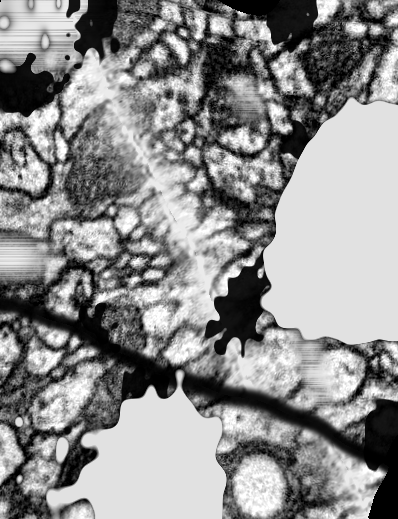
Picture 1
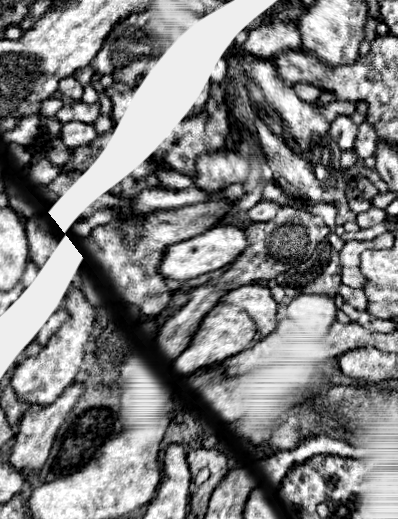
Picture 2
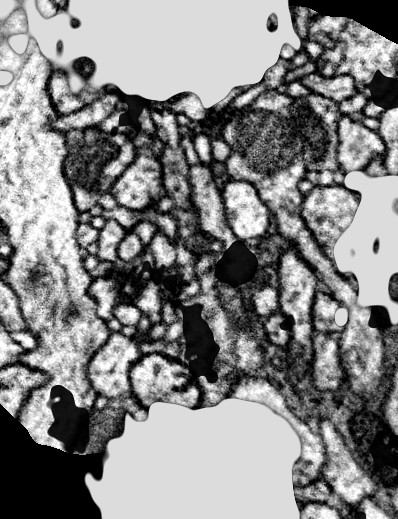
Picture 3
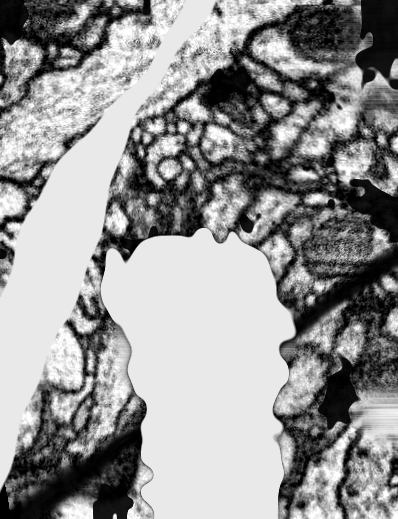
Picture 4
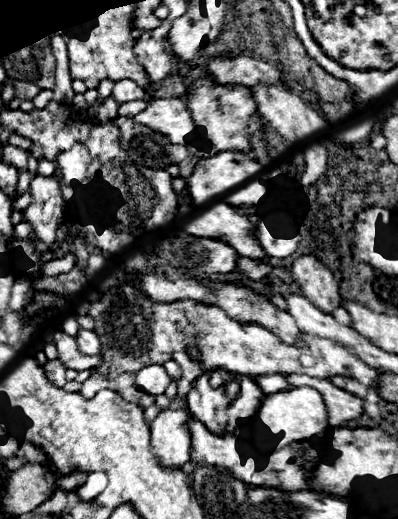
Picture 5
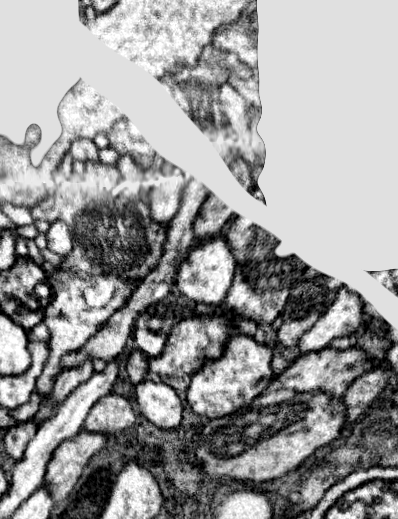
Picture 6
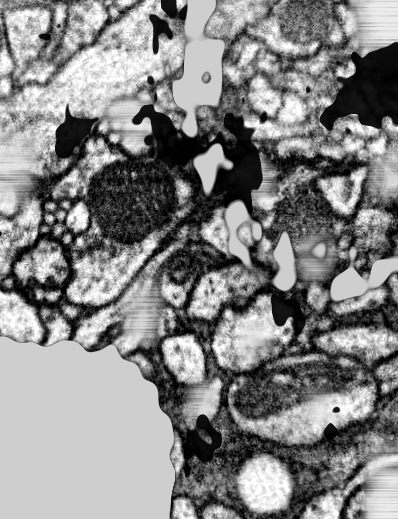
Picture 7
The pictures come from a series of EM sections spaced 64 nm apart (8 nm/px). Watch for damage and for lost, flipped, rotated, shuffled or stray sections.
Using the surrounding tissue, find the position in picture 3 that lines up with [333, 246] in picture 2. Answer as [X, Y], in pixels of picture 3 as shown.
[295, 97]

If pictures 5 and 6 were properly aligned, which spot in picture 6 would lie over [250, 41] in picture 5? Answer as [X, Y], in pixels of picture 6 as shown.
[373, 413]

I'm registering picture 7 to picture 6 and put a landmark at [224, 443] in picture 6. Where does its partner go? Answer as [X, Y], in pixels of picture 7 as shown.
[245, 401]

